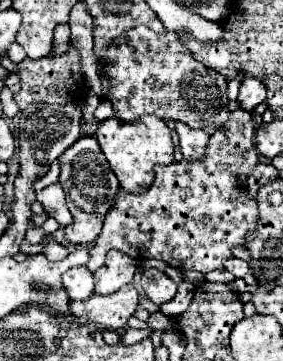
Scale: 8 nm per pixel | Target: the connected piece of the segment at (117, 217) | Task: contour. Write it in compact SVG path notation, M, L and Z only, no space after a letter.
M236 109L230 113L230 119L220 129L216 129L214 135L210 135L204 161L188 163L182 159L180 163L174 161L172 165L164 167L156 165L154 185L146 193L130 195L120 191L120 197L116 197L116 205L110 209L104 227L91 249L86 267L95 273L104 264L107 252L116 249L134 259L160 259L176 269L194 269L200 273L224 269L222 263L232 257L232 247L244 245L246 233L256 227L256 201L246 191L248 173L252 173L256 163L258 153L254 147L252 115L248 111Z

